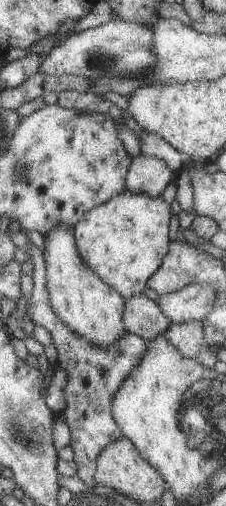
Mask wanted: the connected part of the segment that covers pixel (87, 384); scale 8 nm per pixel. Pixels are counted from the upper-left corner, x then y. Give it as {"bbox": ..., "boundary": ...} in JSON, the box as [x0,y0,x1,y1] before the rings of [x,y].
{"bbox":[26,244,148,487],"boundary":[[[33,244],[27,250],[31,259],[27,272],[34,281],[33,294],[26,305],[26,314],[36,325],[42,325],[53,337],[52,345],[59,354],[56,366],[66,375],[63,388],[65,409],[61,412],[71,430],[71,443],[75,452],[74,462],[78,467],[78,476],[88,487],[94,487],[94,475],[99,454],[109,444],[124,438],[123,432],[116,424],[112,412],[112,403],[117,390],[124,384],[129,374],[137,368],[148,352],[148,343],[132,333],[125,334],[113,347],[101,349],[77,337],[53,311],[46,286],[46,261],[44,252]]]}

